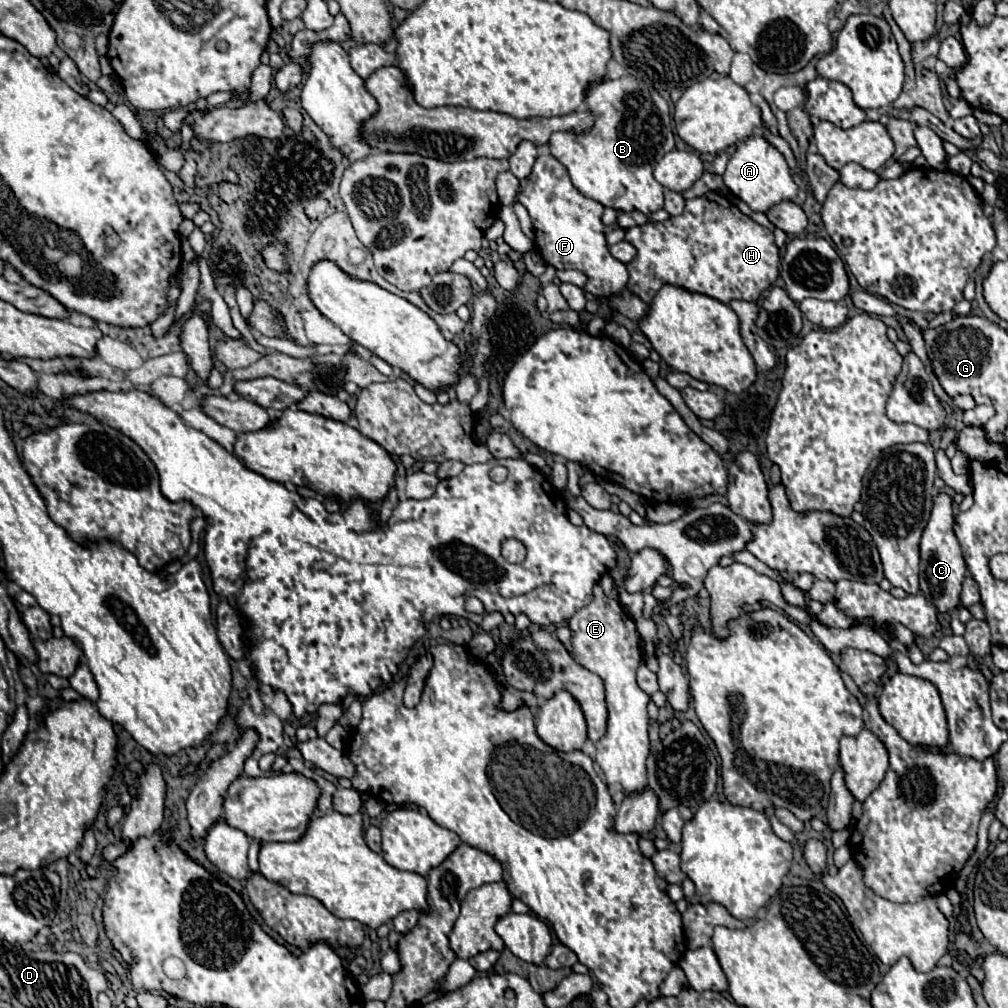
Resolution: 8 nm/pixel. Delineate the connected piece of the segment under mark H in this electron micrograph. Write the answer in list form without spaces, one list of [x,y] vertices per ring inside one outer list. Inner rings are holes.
[[[719,193],[689,199],[683,215],[669,217],[663,223],[627,229],[625,241],[637,249],[635,259],[627,265],[629,273],[637,273],[637,283],[627,283],[627,289],[647,305],[663,285],[703,293],[725,305],[735,299],[757,301],[779,275],[779,249],[773,231],[743,215]]]

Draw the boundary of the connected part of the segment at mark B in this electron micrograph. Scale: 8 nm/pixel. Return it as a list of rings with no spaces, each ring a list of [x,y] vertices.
[[[623,77],[617,81],[603,79],[601,83],[595,83],[587,91],[587,103],[591,113],[597,117],[593,129],[587,135],[571,135],[561,131],[553,133],[549,141],[551,155],[557,157],[567,167],[573,185],[585,197],[595,199],[605,207],[611,207],[623,213],[641,211],[645,215],[663,209],[663,185],[655,181],[653,167],[657,165],[657,161],[663,159],[667,151],[675,147],[667,101],[651,85],[641,83],[635,77]]]

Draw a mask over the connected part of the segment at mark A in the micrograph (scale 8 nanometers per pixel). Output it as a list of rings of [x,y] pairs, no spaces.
[[[753,135],[737,145],[737,151],[729,159],[723,173],[723,181],[733,191],[733,195],[745,201],[755,213],[767,213],[769,207],[775,207],[781,201],[793,201],[799,191],[785,157],[761,135]]]

